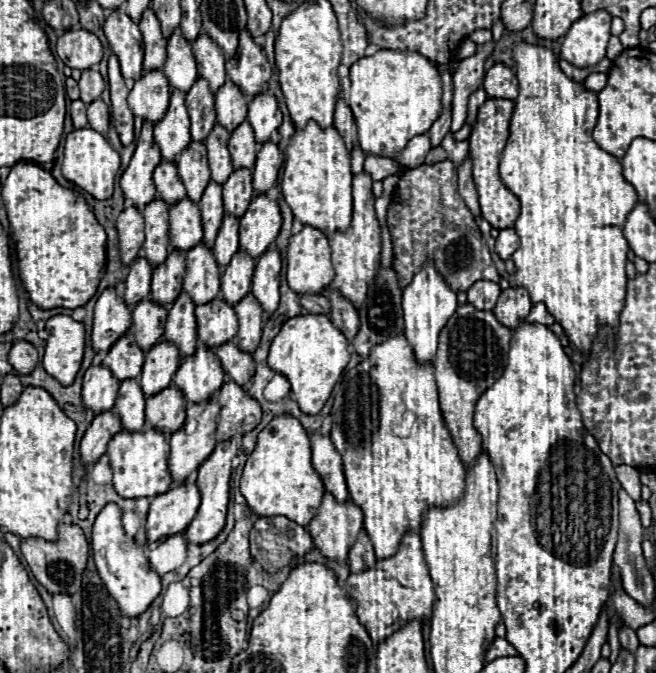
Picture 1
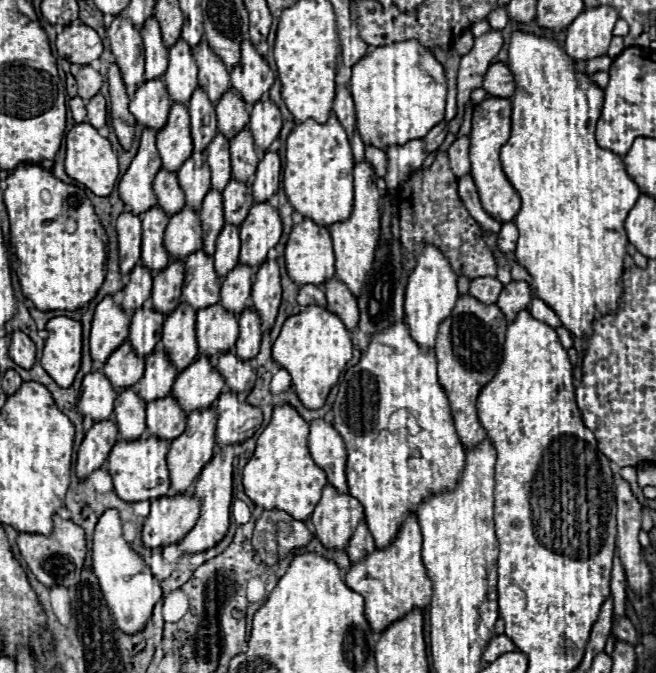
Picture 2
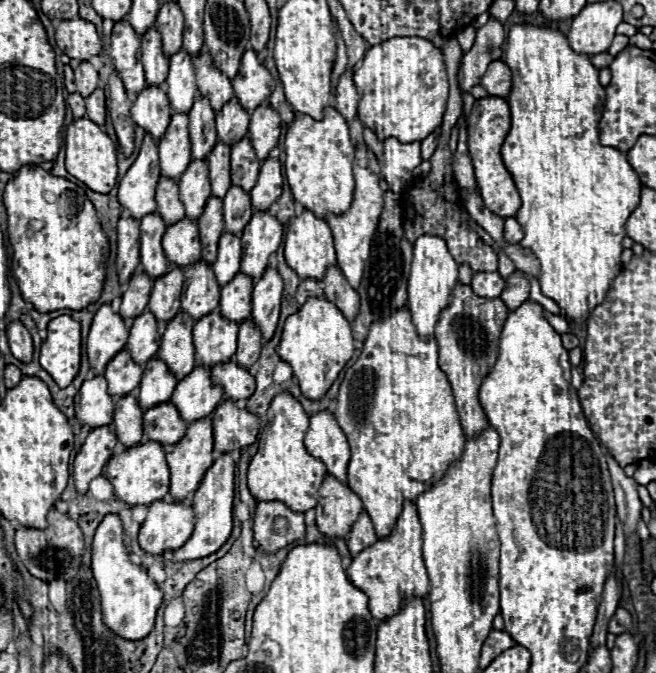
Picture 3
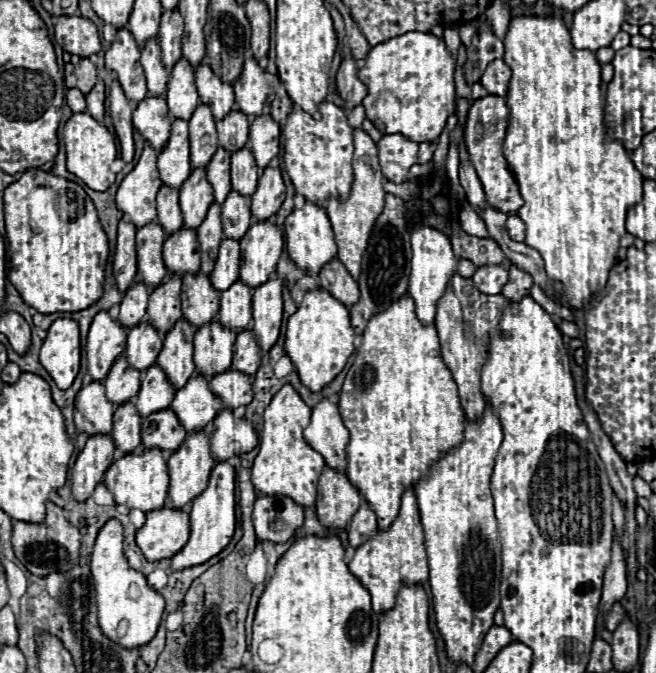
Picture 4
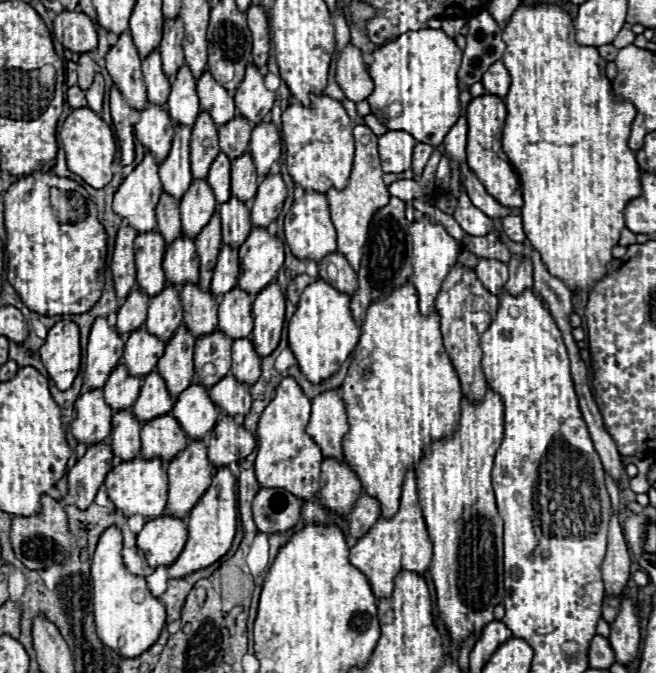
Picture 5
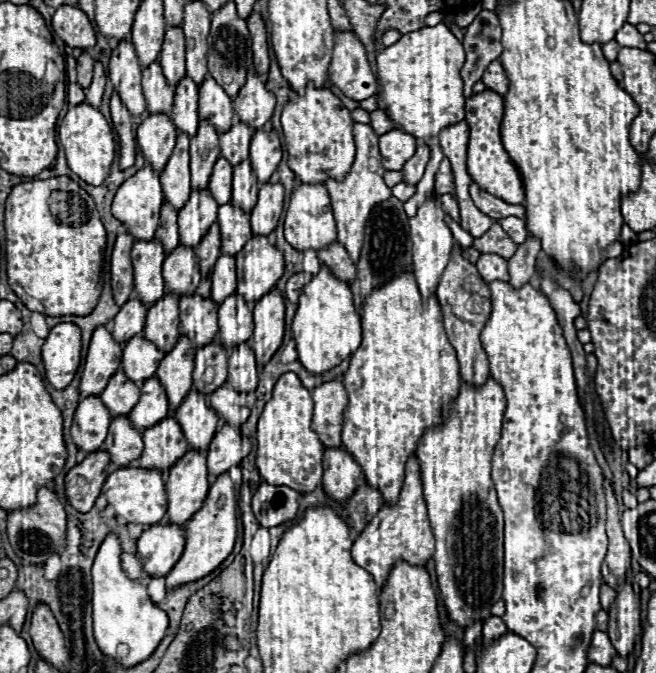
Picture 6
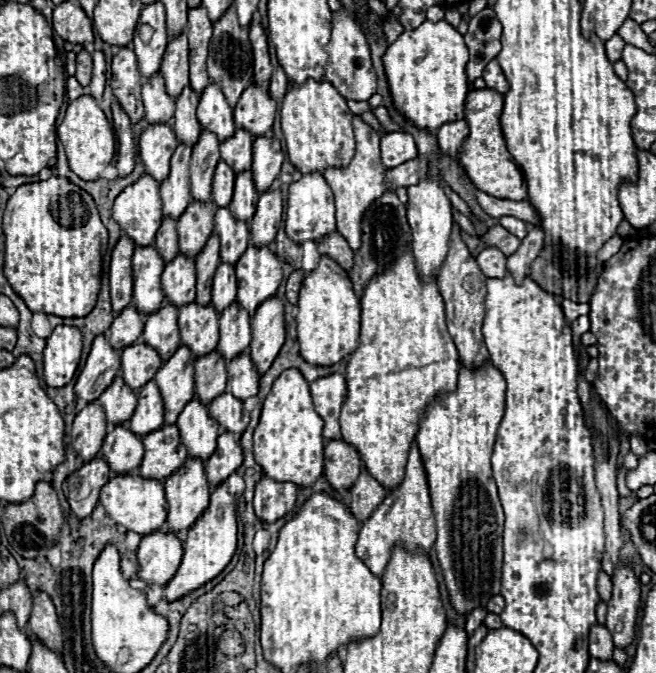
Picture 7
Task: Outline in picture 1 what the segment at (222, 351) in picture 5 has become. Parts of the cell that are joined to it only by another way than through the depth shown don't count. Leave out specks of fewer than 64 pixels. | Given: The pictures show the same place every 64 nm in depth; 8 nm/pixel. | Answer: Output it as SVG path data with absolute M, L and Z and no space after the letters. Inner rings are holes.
M212 300L208 304L196 306L196 318L198 318L198 340L212 350L234 340L238 332L236 312L224 300Z

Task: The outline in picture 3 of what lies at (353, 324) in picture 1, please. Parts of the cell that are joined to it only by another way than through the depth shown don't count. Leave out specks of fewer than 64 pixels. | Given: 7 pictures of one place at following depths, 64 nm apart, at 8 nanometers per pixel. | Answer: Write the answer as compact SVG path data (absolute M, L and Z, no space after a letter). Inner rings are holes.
M330 266L320 282L326 298L334 302L344 312L344 316L352 322L358 312L360 298L358 298L358 292L350 286L350 282L346 282L346 276L342 274L342 270L338 270L338 266Z

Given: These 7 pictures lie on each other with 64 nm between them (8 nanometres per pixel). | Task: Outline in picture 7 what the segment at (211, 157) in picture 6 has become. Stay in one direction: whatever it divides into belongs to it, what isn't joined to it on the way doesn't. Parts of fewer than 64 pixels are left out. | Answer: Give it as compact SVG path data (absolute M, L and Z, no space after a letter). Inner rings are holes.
M202 130L198 144L192 148L192 162L190 162L190 194L198 202L212 200L212 178L216 164L220 162L218 140L214 134Z

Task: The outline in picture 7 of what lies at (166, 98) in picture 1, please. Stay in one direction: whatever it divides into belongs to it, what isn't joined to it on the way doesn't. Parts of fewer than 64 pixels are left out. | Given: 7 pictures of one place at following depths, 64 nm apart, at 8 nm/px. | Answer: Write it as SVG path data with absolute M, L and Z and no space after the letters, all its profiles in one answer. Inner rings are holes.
M168 124L148 126L142 132L138 146L146 174L162 184L170 174L170 158L178 146L174 130Z

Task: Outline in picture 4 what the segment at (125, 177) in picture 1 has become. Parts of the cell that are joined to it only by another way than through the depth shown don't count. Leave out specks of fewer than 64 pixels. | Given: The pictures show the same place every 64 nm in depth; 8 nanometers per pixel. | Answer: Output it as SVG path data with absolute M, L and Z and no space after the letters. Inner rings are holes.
M146 142L138 164L122 180L114 196L116 208L122 210L136 228L142 228L156 220L154 198L158 194L158 186L162 186L162 180L156 168L156 158L158 158L158 152Z

